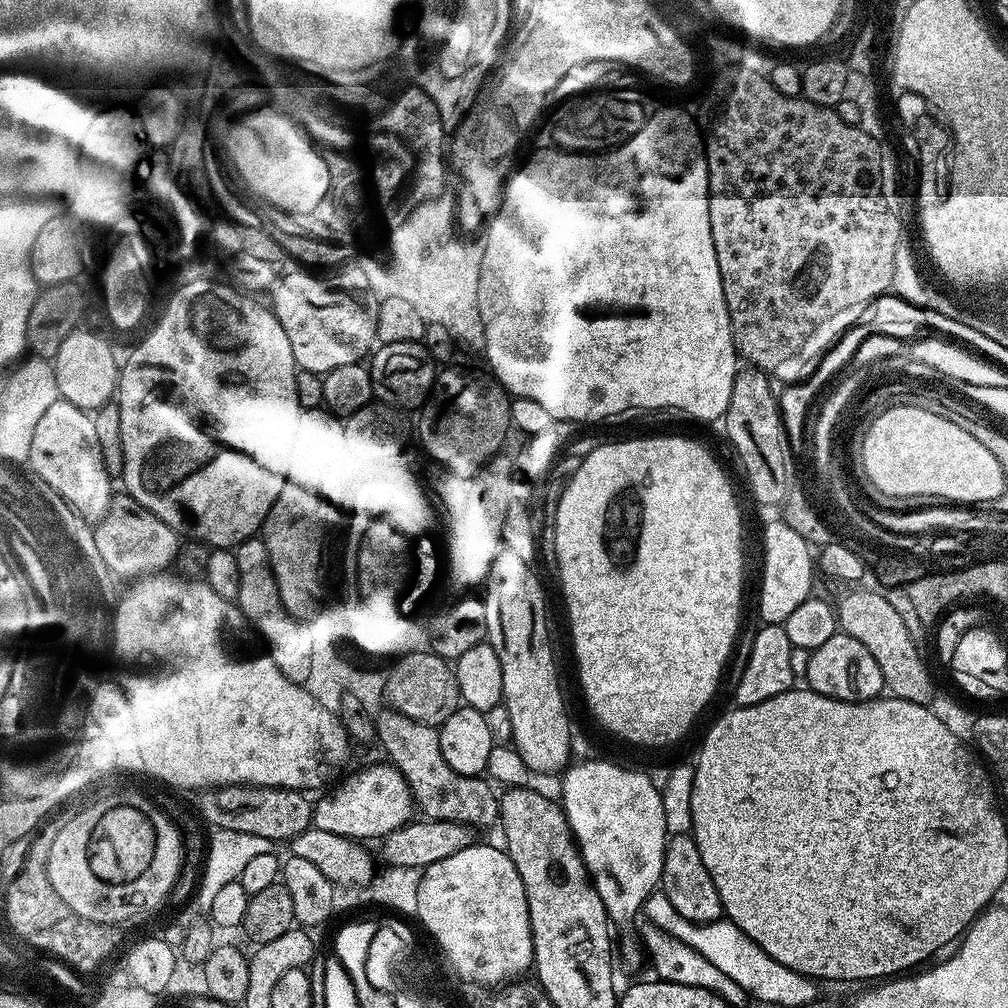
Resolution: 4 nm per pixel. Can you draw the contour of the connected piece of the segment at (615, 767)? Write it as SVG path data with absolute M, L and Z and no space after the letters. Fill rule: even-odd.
M581 759L563 773L558 784L558 800L569 822L572 839L579 848L608 919L617 926L630 923L636 912L638 916L643 909L650 893L657 891L663 868L664 848L670 835L666 828L663 798L658 784L644 772L635 772L632 768L623 768L620 764L596 759Z

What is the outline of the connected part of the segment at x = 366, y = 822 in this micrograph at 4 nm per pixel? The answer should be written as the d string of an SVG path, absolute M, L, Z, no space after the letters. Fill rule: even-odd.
M383 763L372 764L353 776L345 775L335 787L328 790L333 792L325 791L325 796L312 805L312 827L338 834L347 840L379 842L403 824L409 823L414 813L410 786L392 763Z

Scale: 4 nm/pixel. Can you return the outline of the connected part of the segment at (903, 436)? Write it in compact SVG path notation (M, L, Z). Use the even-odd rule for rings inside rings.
M895 406L873 422L868 432L866 455L870 480L888 493L927 493L940 502L983 502L998 498L1006 488L1006 473L998 458L974 438L973 432L956 428L954 422L914 406Z

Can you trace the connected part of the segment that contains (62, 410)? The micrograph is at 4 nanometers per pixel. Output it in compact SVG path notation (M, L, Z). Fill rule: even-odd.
M63 398L56 400L54 406L42 414L38 426L34 426L26 464L34 475L50 482L50 486L54 486L54 490L58 490L68 505L91 526L106 514L114 495L114 480L102 462L98 434L94 434L92 416L85 409Z

